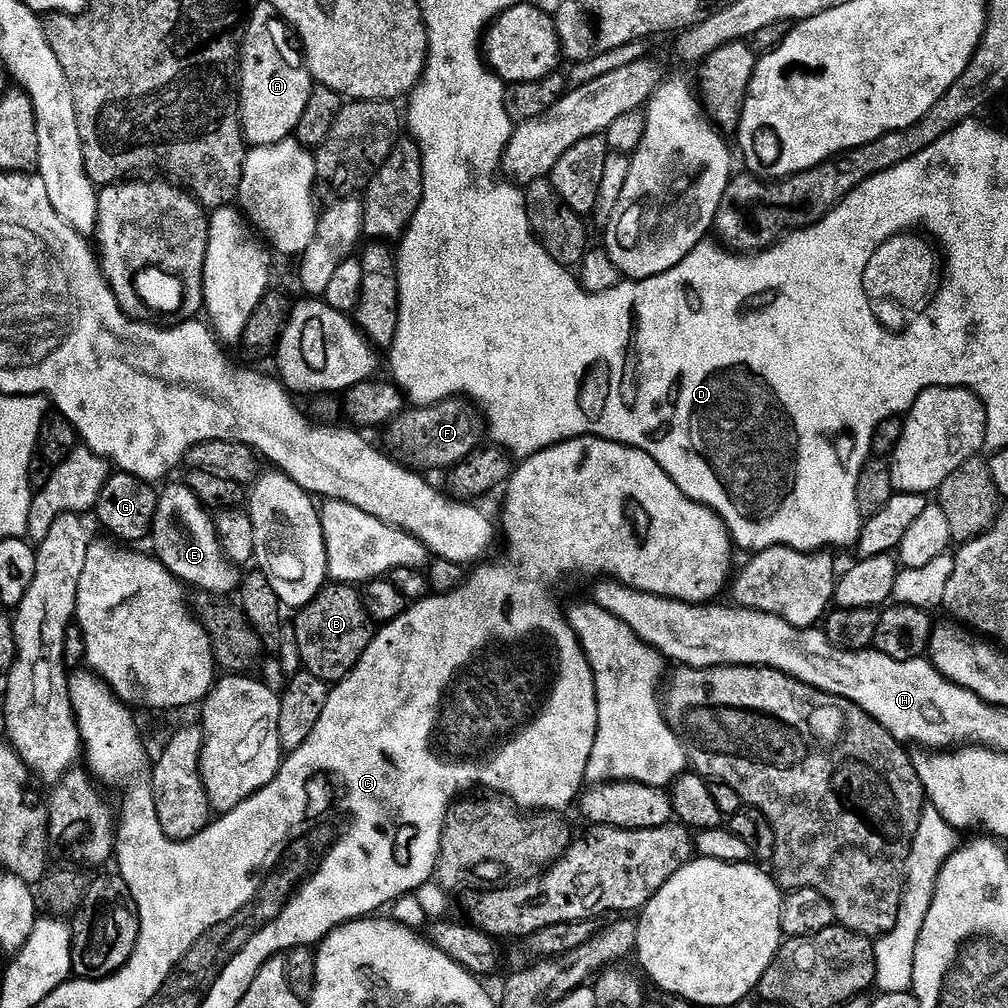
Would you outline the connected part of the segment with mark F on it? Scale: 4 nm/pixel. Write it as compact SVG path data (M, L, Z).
M453 398L401 411L387 425L386 431L389 444L398 451L413 452L418 459L436 468L451 470L481 447L482 416L475 403L464 398Z

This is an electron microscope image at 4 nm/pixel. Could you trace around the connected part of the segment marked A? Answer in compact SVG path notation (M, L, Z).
M258 3L246 20L238 65L240 125L244 128L245 141L261 148L289 139L295 133L298 122L302 122L313 87L312 75L304 63L291 27L272 3Z

